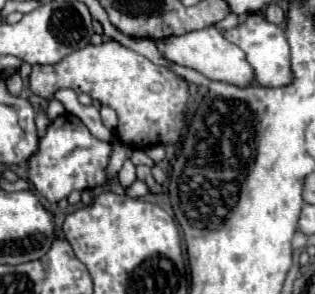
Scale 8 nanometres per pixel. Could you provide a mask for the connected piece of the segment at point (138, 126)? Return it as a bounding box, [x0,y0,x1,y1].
[33,40,189,148]

